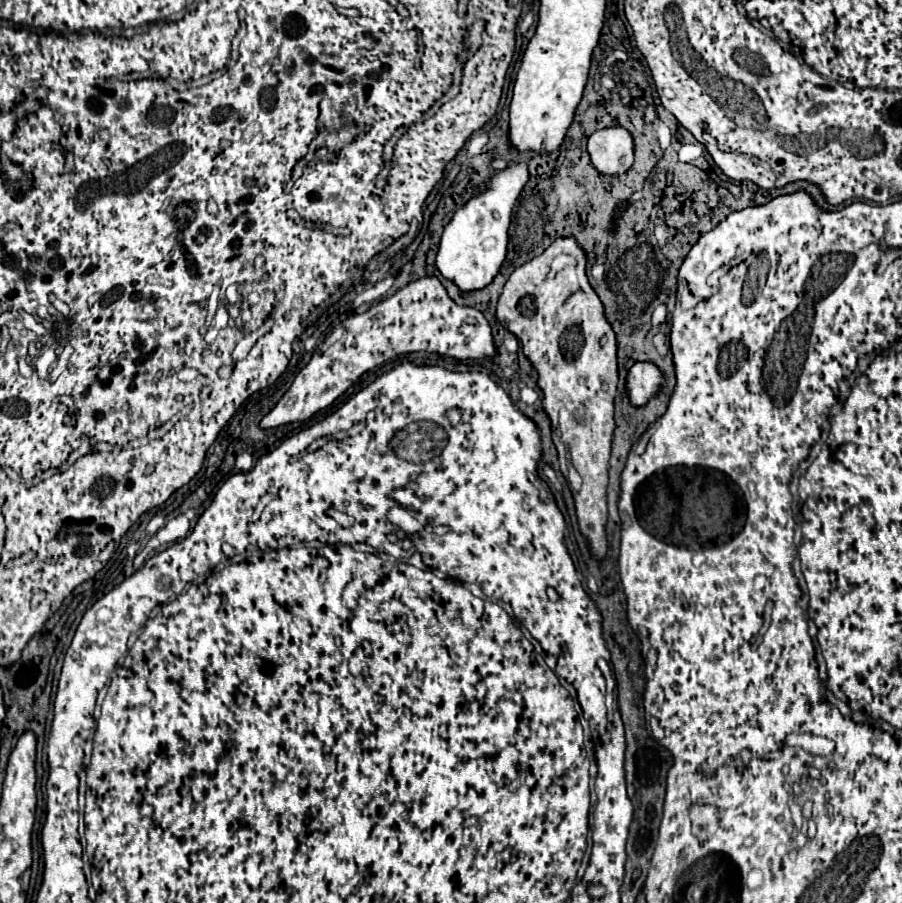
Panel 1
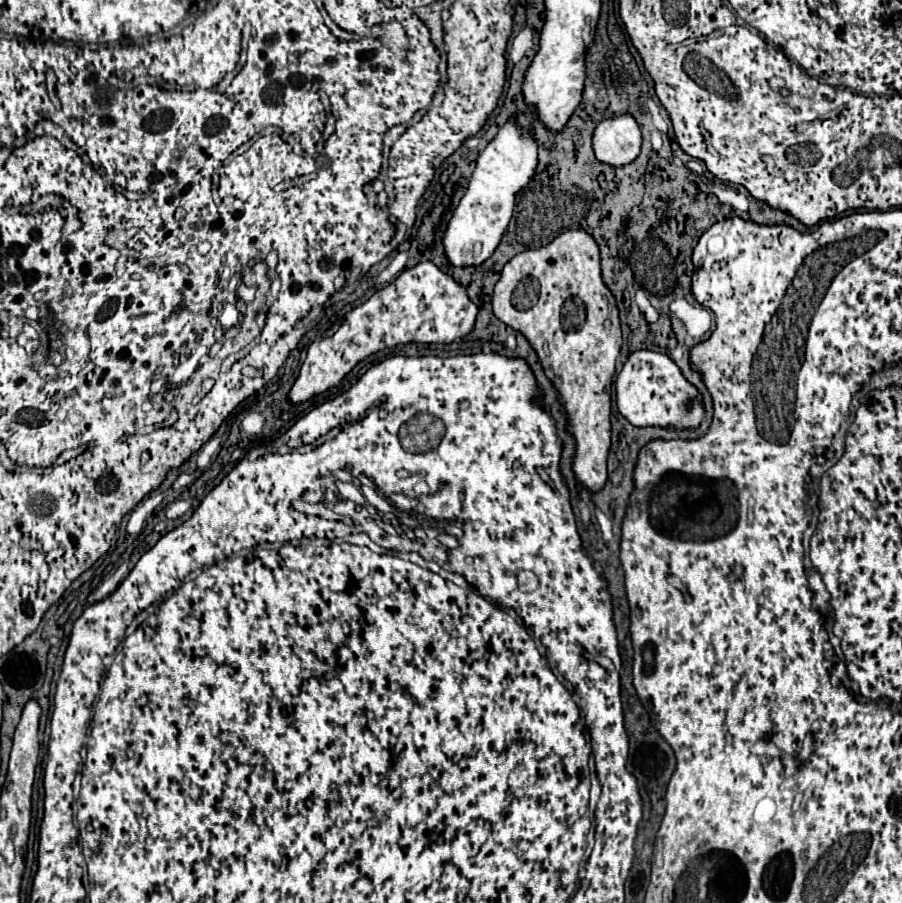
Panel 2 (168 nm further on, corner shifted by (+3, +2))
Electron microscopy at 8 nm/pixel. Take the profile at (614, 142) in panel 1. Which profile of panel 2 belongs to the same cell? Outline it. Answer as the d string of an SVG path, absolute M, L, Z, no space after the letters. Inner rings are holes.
M631 114L603 120L593 134L593 150L599 162L609 166L631 164L641 150L641 132Z

